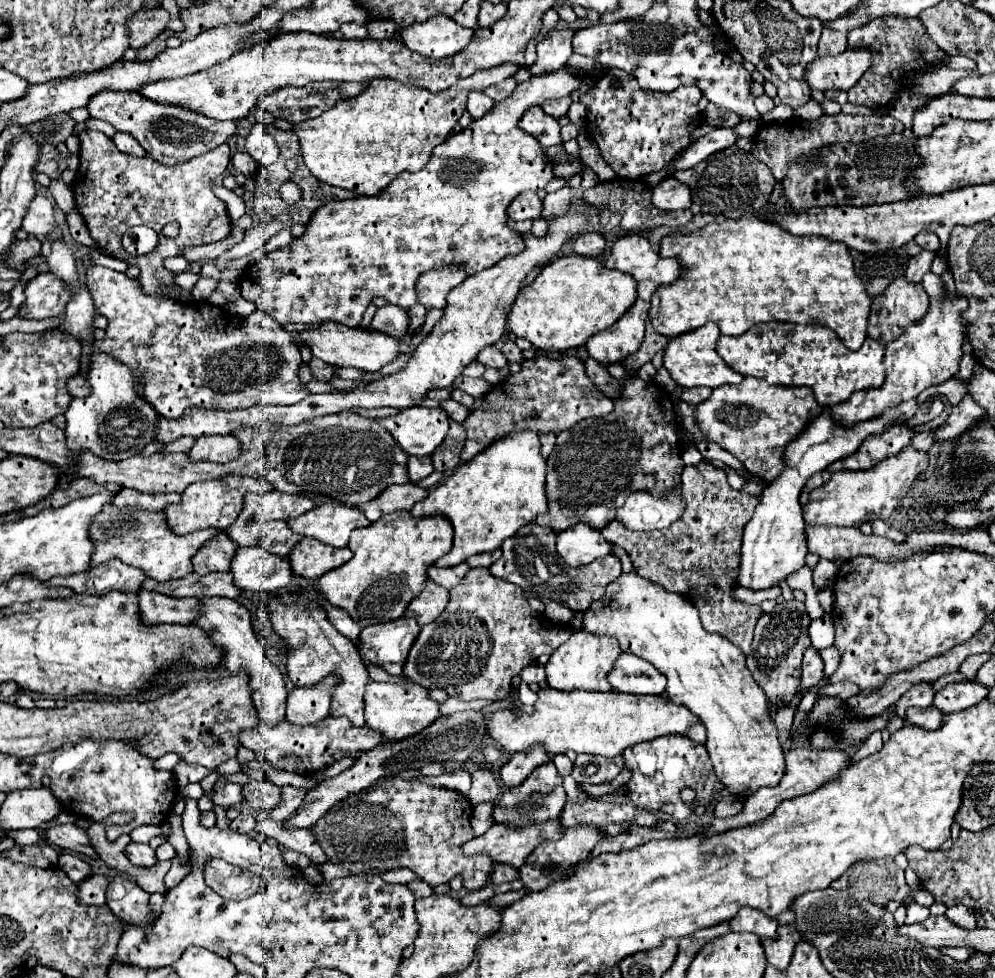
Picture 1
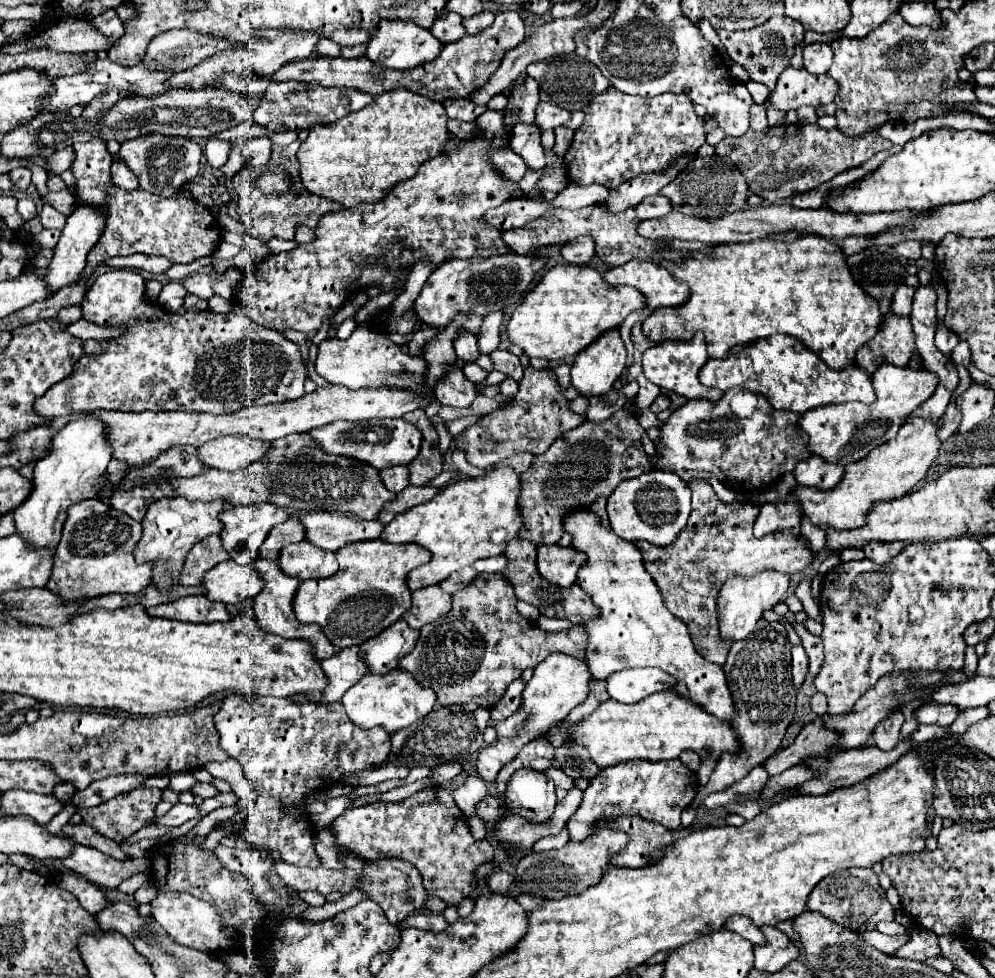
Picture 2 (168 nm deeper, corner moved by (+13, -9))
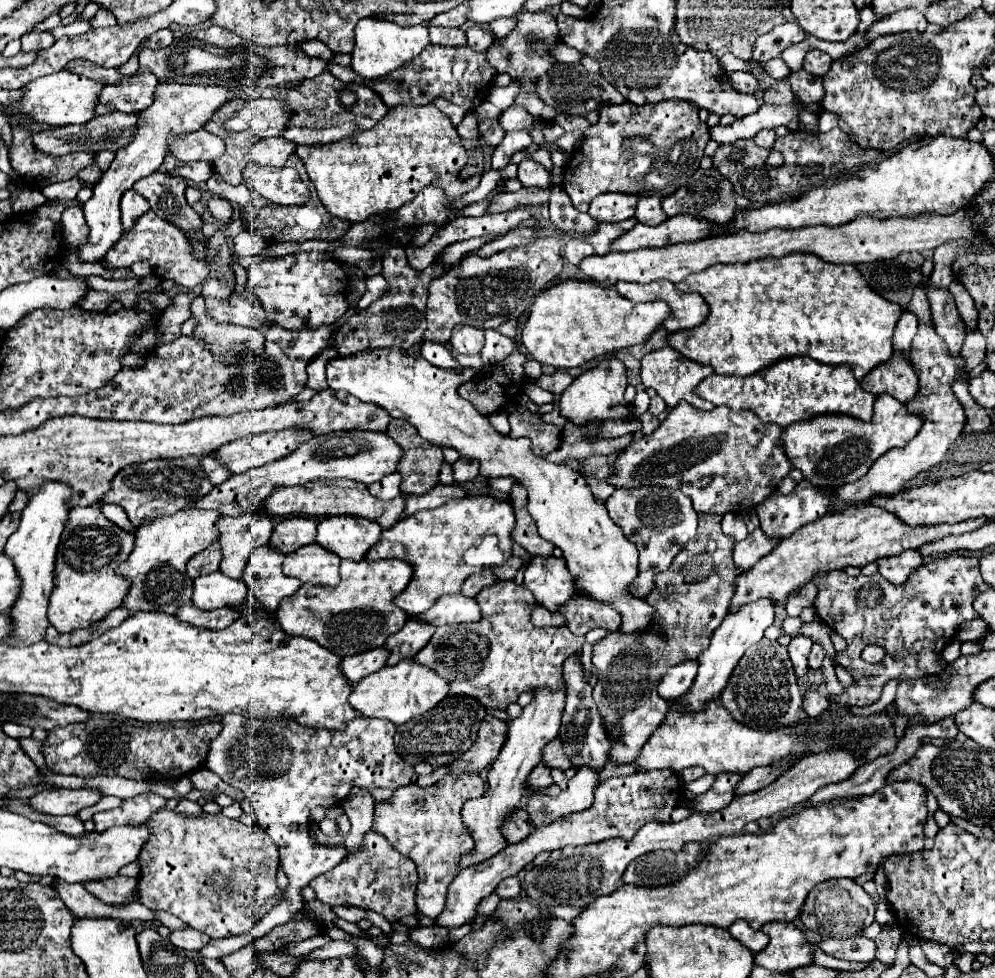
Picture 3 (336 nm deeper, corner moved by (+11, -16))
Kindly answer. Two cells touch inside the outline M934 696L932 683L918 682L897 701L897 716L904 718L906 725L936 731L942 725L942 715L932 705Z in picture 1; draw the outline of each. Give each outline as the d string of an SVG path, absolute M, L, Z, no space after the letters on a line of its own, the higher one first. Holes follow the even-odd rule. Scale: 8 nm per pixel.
M918 682L911 686L896 703L897 716L904 718L904 713L910 707L931 707L934 701L935 690L930 682Z
M910 707L904 713L906 725L921 728L923 731L936 731L942 725L942 715L935 707Z

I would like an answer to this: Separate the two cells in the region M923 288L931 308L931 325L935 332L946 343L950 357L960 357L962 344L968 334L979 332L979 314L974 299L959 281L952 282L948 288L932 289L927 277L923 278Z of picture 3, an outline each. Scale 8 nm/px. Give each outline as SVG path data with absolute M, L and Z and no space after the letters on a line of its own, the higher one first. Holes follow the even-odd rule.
M927 277L923 278L923 288L930 303L931 325L946 343L950 357L960 357L960 350L967 334L954 297L946 288L932 289Z
M959 281L952 282L947 289L952 294L952 297L954 297L959 316L964 321L966 334L978 333L979 314L974 299L970 296L968 290Z

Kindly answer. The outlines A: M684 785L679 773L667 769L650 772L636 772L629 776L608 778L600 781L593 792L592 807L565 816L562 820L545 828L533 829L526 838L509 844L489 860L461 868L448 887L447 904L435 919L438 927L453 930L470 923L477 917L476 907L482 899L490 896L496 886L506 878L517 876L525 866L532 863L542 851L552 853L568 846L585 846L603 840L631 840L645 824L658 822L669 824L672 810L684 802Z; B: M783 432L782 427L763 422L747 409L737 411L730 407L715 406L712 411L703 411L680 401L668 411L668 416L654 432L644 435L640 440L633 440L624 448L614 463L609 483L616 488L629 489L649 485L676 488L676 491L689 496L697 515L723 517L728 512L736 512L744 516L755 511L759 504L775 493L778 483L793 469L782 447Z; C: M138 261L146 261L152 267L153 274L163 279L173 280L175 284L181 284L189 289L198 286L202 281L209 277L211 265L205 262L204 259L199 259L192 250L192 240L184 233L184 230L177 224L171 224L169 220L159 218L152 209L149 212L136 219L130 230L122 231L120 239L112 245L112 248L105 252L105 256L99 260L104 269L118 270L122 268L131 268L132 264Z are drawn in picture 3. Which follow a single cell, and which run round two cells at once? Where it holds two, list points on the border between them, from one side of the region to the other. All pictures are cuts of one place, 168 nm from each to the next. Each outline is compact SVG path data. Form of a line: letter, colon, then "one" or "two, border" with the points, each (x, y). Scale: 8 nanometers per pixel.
A: one
B: one
C: one

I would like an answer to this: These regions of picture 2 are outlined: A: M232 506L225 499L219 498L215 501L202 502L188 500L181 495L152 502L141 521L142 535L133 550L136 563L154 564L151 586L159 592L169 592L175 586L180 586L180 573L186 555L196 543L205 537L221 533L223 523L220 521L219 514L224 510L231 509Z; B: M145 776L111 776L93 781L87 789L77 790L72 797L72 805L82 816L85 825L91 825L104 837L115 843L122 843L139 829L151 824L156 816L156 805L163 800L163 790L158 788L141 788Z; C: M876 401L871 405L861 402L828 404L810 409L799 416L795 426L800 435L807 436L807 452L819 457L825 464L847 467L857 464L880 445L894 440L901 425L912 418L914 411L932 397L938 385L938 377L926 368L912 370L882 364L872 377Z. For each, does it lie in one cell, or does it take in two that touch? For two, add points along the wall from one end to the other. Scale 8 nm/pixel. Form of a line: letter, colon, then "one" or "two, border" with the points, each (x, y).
A: one
B: two, border (140, 787), (119, 793), (98, 805), (78, 808)
C: one

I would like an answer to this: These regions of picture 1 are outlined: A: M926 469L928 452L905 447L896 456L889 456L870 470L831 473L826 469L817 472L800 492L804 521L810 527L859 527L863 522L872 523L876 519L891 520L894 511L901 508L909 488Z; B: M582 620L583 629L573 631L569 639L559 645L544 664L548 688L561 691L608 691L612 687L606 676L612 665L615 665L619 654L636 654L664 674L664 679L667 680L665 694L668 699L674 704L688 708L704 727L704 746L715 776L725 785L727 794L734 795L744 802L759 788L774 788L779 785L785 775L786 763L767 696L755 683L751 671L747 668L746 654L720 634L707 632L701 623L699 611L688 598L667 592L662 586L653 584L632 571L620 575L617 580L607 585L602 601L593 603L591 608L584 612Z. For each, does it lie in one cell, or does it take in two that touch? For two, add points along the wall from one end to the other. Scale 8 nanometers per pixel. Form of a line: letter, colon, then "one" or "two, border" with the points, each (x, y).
A: two, border (832, 473), (830, 478), (816, 487), (803, 502)
B: two, border (583, 629), (599, 634), (606, 633), (612, 635), (617, 640), (622, 651)

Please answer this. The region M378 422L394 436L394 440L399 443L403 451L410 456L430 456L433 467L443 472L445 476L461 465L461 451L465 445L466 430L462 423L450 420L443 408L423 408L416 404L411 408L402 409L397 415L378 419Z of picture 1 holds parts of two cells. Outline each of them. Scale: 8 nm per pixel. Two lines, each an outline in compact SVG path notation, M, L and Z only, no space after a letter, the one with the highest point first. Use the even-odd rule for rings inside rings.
M414 405L397 415L378 419L410 456L430 456L446 440L450 417L443 408Z
M450 420L450 428L446 440L430 454L433 467L445 476L452 473L462 463L461 451L466 440L466 430L462 423Z

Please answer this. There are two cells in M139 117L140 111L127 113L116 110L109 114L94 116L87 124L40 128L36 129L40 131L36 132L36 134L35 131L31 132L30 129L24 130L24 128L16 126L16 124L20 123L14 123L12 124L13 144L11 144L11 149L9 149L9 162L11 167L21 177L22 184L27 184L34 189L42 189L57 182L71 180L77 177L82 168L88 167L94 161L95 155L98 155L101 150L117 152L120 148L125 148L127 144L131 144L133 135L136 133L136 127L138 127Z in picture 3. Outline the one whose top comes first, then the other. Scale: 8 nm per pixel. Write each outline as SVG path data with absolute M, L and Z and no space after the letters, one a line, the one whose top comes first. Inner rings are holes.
M116 110L109 114L94 116L87 124L36 129L40 132L36 134L35 131L31 132L33 146L34 149L54 157L78 151L91 152L92 155L98 155L101 150L117 152L120 148L131 144L136 127L138 127L139 117L140 111L127 113Z
M20 123L12 124L13 144L11 144L11 149L9 149L9 162L15 172L21 177L22 184L27 184L31 188L42 189L57 182L71 180L77 177L82 168L88 167L95 159L95 155L92 155L91 152L84 151L71 152L58 157L44 154L44 152L34 149L31 130L24 130L24 128L16 126L16 124Z

